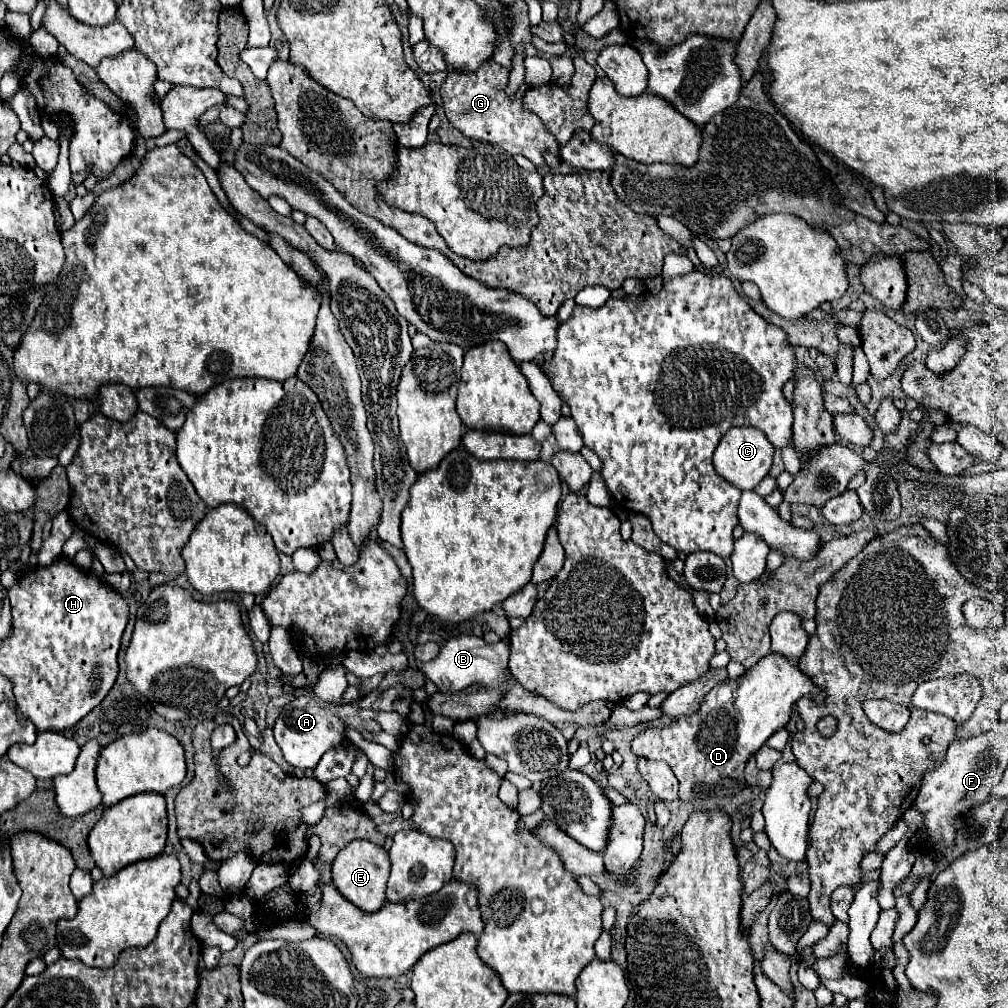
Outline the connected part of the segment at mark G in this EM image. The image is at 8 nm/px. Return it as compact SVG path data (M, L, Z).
M493 59L485 61L477 71L465 73L465 71L449 71L447 79L439 87L441 105L445 111L445 117L469 139L485 141L485 143L497 143L507 153L515 155L521 153L527 159L531 159L537 167L545 165L545 151L559 157L559 143L549 135L547 127L541 123L537 115L533 115L529 109L523 107L523 95L531 89L529 83L523 83L515 97L511 99L505 89L509 85L509 73L511 69L495 63Z

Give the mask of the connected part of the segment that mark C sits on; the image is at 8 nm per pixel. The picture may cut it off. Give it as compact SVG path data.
M731 427L719 441L715 455L713 455L713 465L717 473L731 481L737 489L741 491L751 491L771 469L775 447L769 443L763 431L757 427Z

